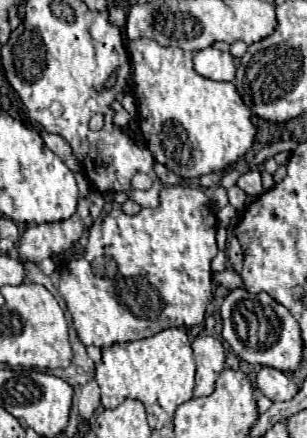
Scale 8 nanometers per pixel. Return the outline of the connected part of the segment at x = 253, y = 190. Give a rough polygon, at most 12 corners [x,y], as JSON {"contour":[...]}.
{"contour":[[248,170],[238,178],[248,196],[264,192],[258,170]]}

